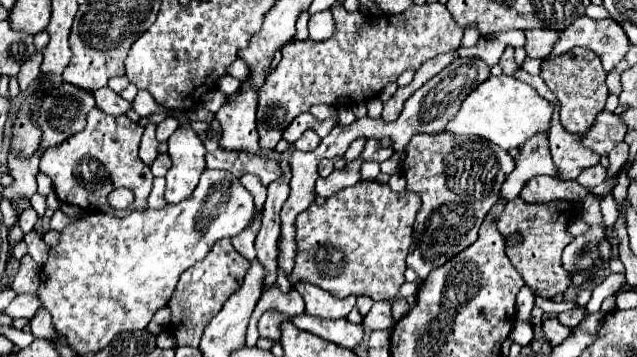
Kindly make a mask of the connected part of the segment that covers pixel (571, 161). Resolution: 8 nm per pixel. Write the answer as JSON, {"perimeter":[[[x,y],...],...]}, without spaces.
{"perimeter":[[[553,110],[551,114],[551,128],[547,136],[551,156],[561,174],[579,174],[581,170],[595,166],[599,162],[599,154],[581,144],[581,134],[571,134],[563,130],[557,110]]]}

